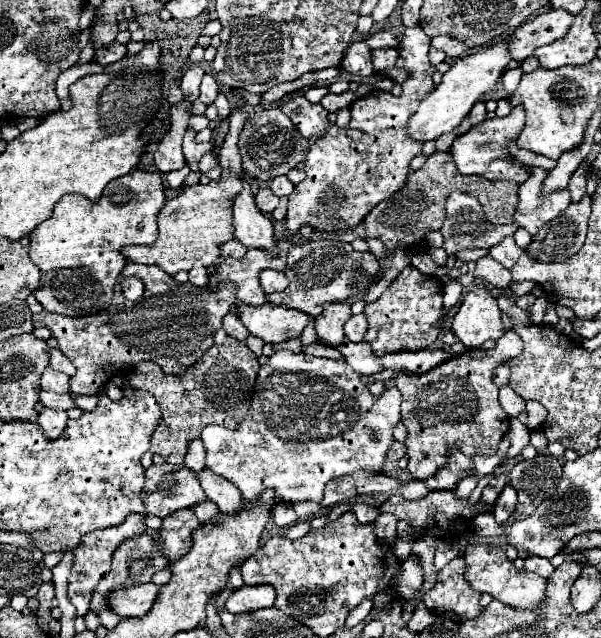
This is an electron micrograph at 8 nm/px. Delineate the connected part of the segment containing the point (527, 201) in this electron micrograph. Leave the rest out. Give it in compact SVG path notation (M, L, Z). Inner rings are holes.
M542 168L530 170L530 178L519 186L518 206L512 218L514 222L530 233L532 239L546 222L558 218L570 204L568 190L554 192L550 196L540 198L542 178L546 178L546 170L542 170Z

